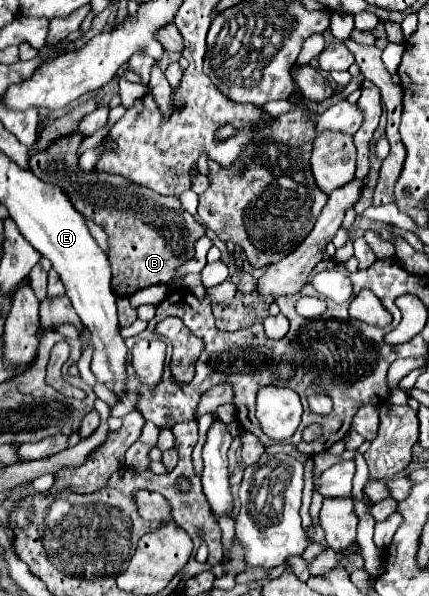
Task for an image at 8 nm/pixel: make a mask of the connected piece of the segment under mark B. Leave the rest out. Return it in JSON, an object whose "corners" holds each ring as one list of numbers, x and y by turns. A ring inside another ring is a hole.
{"corners":[[84,134,58,140,46,152,30,158,30,172,42,182,60,186,74,208,104,228,108,236,108,258,112,264,112,288,118,296,132,296,136,291,154,284,166,284,172,290,182,282,174,282,176,270,194,258,194,244,204,236,204,226,190,216,176,196,162,196,132,180,98,170,82,170,78,166,78,148],[116,218,126,218,116,226]]}

